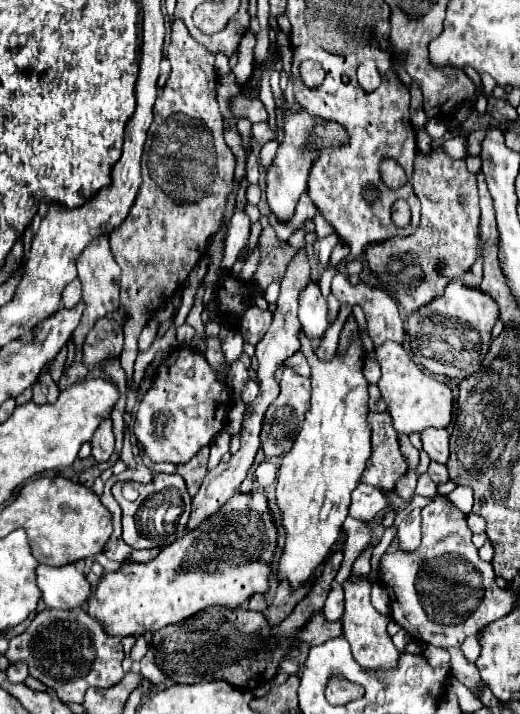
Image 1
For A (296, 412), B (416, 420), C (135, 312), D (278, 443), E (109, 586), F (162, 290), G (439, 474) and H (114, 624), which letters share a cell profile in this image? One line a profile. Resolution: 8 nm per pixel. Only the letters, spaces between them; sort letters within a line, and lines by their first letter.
A D
B
C F
E H
G

